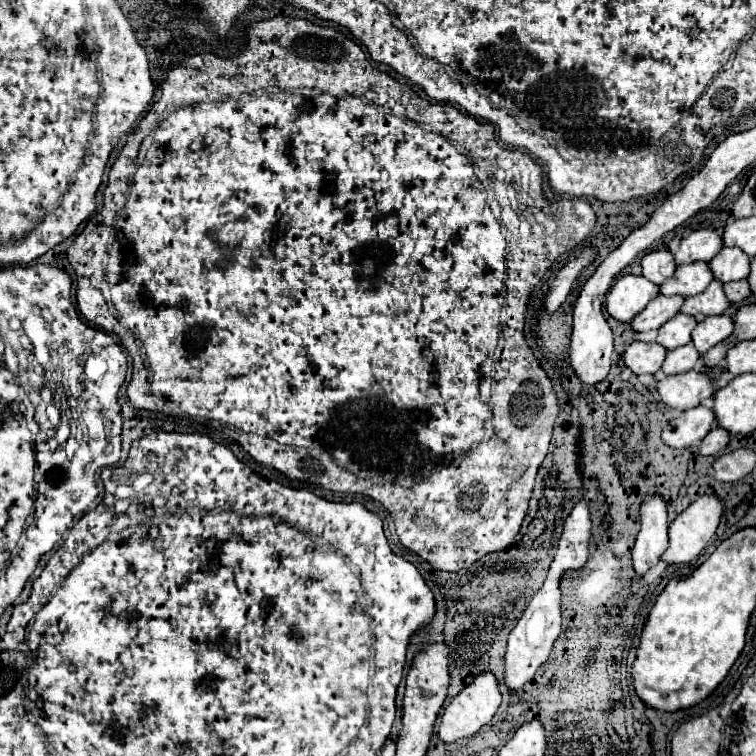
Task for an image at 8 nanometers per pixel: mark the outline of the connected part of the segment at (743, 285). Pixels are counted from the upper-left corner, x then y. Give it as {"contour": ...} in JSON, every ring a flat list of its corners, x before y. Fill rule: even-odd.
{"contour":[[740,279,740,281,730,281,724,285,724,293,728,297,730,303,742,303,748,295,750,295,750,287,748,287,748,281,746,279]]}

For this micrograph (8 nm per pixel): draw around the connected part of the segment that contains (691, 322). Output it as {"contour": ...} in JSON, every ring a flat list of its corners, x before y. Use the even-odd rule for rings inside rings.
{"contour":[[678,313,674,315,670,321,666,321,660,329,658,329,658,337,656,341,666,347,668,351,670,349,676,349,680,345,686,345,692,341,690,333,692,329,696,327,696,319,690,317,690,315,684,315,684,313]]}

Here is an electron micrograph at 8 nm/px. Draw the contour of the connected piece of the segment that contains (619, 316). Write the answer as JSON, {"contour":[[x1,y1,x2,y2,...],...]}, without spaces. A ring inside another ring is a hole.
{"contour":[[622,275,608,291,606,311,616,321,630,321,656,295,658,295,658,285,650,283,648,279,636,275]]}

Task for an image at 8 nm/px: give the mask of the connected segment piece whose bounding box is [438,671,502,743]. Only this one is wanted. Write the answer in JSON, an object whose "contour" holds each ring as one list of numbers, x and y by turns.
{"contour":[[488,671,480,673,468,687,464,687,454,699,452,703,444,709,442,713,442,719,440,719,440,727,438,727,438,739,442,743,454,743,458,739,464,739,464,737,472,737,476,735,486,723,490,723,490,719,494,717,494,713,498,711,500,707,500,701,502,701,502,695,498,691,498,683,496,683,496,677]]}

